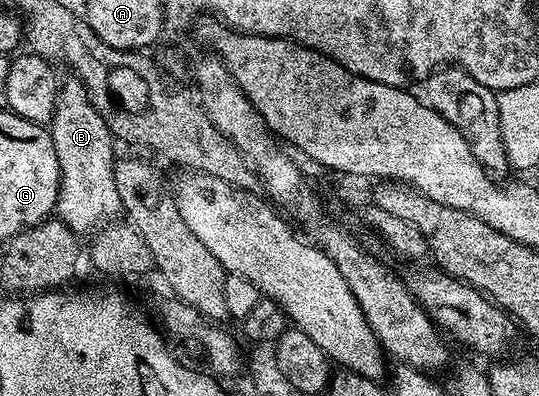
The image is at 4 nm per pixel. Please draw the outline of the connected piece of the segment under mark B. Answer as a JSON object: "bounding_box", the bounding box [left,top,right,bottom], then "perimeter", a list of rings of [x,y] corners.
{"bounding_box":[50,76,121,236],"perimeter":[[[75,76],[69,79],[65,86],[63,83],[56,91],[54,116],[50,123],[52,143],[54,152],[58,156],[60,169],[60,200],[56,203],[55,213],[59,221],[65,222],[77,236],[88,236],[101,224],[115,219],[121,213],[118,188],[114,184],[114,168],[118,161],[118,154],[112,151],[114,135],[110,129],[109,119],[96,111],[96,105],[93,104],[92,97],[88,95],[83,82]]]}

